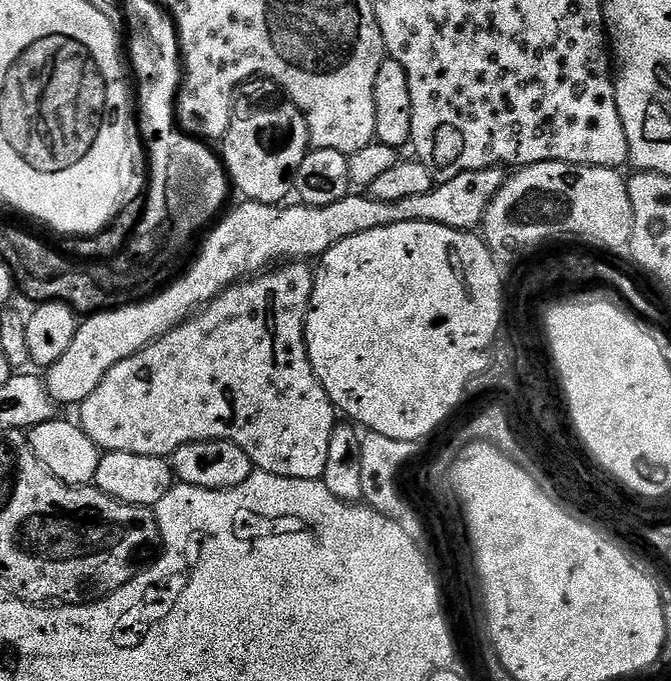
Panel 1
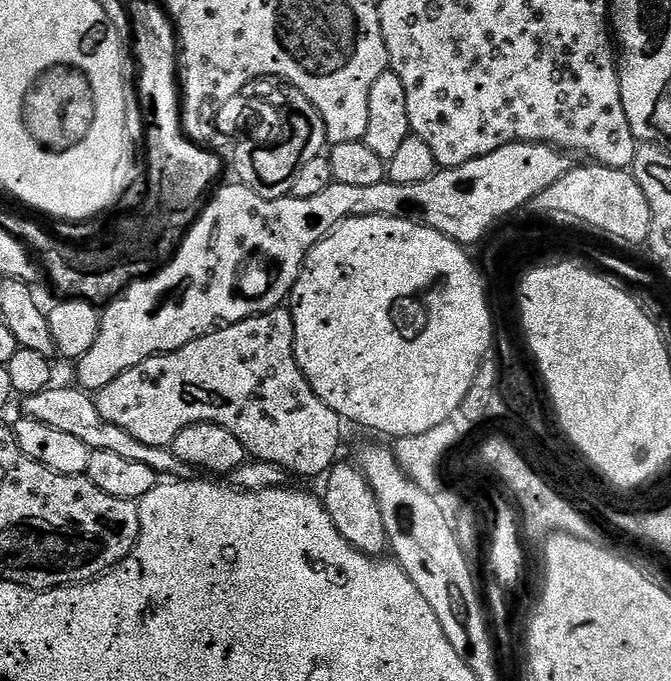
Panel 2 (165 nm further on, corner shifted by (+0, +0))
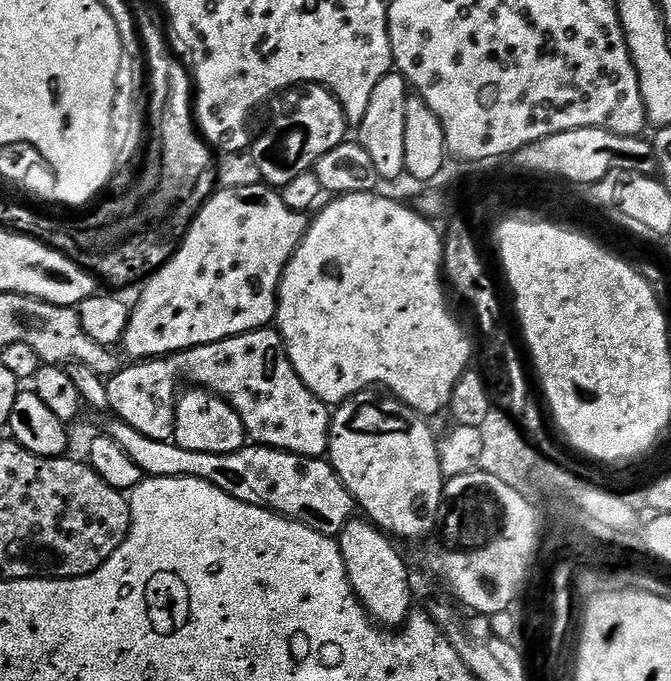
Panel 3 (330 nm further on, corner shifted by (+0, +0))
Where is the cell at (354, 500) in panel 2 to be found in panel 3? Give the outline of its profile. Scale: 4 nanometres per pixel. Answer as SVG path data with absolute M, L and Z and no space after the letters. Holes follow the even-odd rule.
M364 518L352 519L340 531L338 537L348 581L360 605L377 625L388 630L396 630L412 615L414 605L412 580L408 577L408 568L404 565L399 550L391 542L393 543L375 524Z

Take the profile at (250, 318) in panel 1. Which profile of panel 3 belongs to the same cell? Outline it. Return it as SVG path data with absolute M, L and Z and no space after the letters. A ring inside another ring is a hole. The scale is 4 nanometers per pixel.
M275 327L259 328L253 332L243 332L226 338L222 342L210 342L197 348L180 351L157 359L141 359L129 363L129 368L121 367L113 376L107 377L108 407L115 419L126 422L146 434L146 438L172 440L176 434L176 401L180 380L189 380L189 385L206 388L215 396L221 396L242 418L245 433L252 436L257 445L265 448L277 448L283 452L293 452L299 456L323 457L328 450L328 431L332 425L332 412L304 385L302 378L294 370L284 345Z

